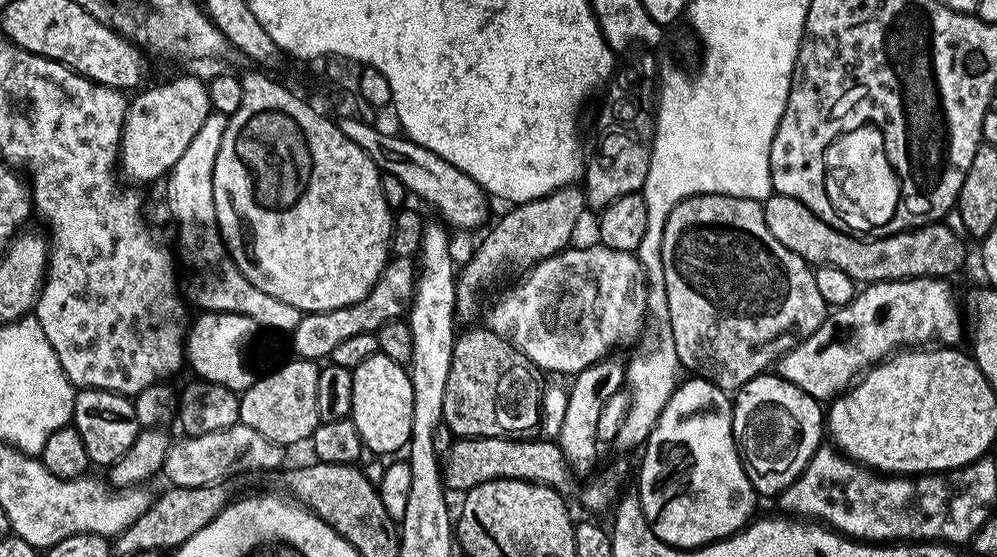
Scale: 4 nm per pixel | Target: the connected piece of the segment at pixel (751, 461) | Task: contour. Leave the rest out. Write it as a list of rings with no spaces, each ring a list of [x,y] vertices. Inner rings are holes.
[[[761,374],[735,393],[732,437],[753,488],[761,497],[775,497],[802,474],[826,436],[826,412],[821,401],[777,374]]]

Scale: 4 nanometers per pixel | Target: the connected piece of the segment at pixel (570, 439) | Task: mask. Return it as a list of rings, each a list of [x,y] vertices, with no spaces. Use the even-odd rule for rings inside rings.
[[[609,354],[603,360],[586,366],[586,370],[575,373],[571,380],[572,385],[567,385],[566,388],[566,415],[562,418],[558,443],[569,468],[577,473],[591,473],[591,468],[596,464],[596,448],[598,449],[598,417],[601,416],[606,402],[610,402],[610,398],[614,398],[614,394],[625,387],[626,364],[616,354]]]

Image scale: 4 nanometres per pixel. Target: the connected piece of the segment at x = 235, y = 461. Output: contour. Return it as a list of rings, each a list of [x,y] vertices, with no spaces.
[[[238,423],[230,426],[226,430],[214,430],[214,434],[198,434],[197,436],[184,436],[180,441],[173,443],[166,454],[166,462],[164,463],[164,470],[162,473],[163,479],[168,479],[167,483],[174,488],[193,488],[194,486],[206,486],[207,484],[218,484],[221,482],[231,481],[231,476],[236,476],[239,472],[264,472],[267,468],[276,468],[284,460],[285,449],[281,445],[270,442],[270,438],[265,438],[263,434],[258,434],[258,430],[254,430],[251,426]]]

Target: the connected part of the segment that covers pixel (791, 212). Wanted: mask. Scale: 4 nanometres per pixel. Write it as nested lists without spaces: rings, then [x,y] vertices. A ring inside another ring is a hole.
[[[773,194],[763,201],[763,205],[766,226],[770,229],[770,234],[774,234],[774,238],[778,238],[778,242],[782,242],[782,246],[786,246],[786,250],[801,256],[809,266],[825,264],[842,270],[846,274],[850,274],[852,280],[864,286],[877,284],[883,280],[910,280],[913,276],[952,278],[952,275],[964,264],[964,244],[960,241],[961,233],[955,227],[952,229],[948,222],[910,228],[906,232],[899,232],[893,236],[861,238],[822,222],[822,218],[818,218],[818,214],[814,214],[814,210],[810,210],[802,202],[798,202],[798,198]]]

